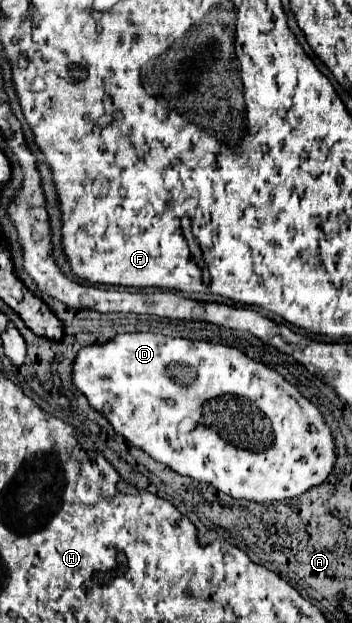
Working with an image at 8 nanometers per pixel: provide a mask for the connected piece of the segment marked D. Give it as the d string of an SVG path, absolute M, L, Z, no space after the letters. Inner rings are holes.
M124 333L124 335L118 335L114 341L108 341L104 345L88 345L78 353L76 363L74 363L74 385L86 395L88 403L112 423L114 431L120 433L128 443L144 449L150 457L172 467L176 473L192 477L196 481L212 483L218 491L228 493L234 499L248 499L248 501L264 503L264 501L282 501L282 499L298 497L306 493L308 489L324 483L336 463L334 437L322 413L318 411L318 407L312 401L308 401L292 383L288 383L274 369L246 357L234 347L226 347L226 345L210 343L210 341L172 339L158 333Z

